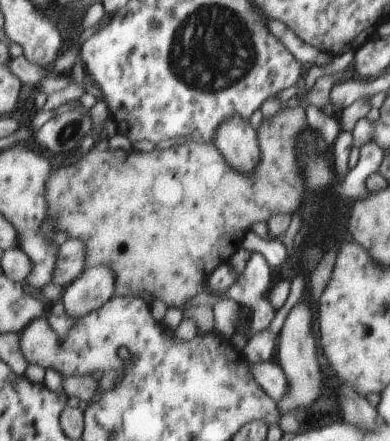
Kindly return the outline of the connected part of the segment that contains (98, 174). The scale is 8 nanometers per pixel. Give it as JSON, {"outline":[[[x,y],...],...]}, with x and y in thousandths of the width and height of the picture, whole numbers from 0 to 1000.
{"outline":[[[731,245],[731,249],[710,254],[710,259],[700,259],[700,268],[672,272],[659,302],[672,356],[664,376],[644,395],[618,395],[618,390],[592,381],[549,327],[505,322],[495,313],[485,313],[474,327],[459,331],[449,324],[405,331],[392,347],[369,347],[367,340],[349,336],[254,342],[241,331],[192,372],[151,376],[146,385],[136,385],[128,404],[121,404],[121,413],[115,413],[115,426],[121,426],[115,449],[121,449],[121,463],[126,463],[126,490],[131,490],[131,503],[121,503],[121,508],[141,526],[167,526],[177,544],[213,544],[213,558],[218,558],[218,571],[223,571],[215,612],[244,608],[244,603],[279,603],[290,612],[290,621],[295,621],[295,630],[290,630],[295,635],[295,662],[290,667],[295,671],[356,673],[359,667],[382,667],[397,680],[415,683],[426,698],[479,701],[492,676],[521,662],[526,608],[541,612],[541,608],[556,608],[567,594],[582,594],[587,580],[592,580],[592,558],[618,562],[618,549],[628,544],[628,531],[644,522],[649,508],[685,503],[700,485],[721,485],[721,481],[741,481],[744,488],[754,490],[762,472],[772,467],[777,440],[782,440],[782,404],[777,404],[777,395],[767,385],[767,372],[762,372],[762,336],[756,336],[756,327],[762,327],[767,304],[782,299],[782,295],[787,295],[787,268],[782,268],[777,245]]]}

